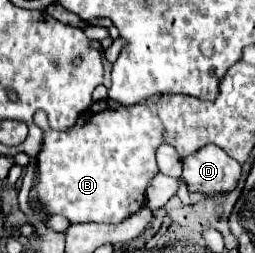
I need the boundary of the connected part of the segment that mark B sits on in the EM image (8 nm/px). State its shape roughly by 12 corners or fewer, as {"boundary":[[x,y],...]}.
{"boundary":[[94,102],[44,131],[38,208],[118,224],[146,204],[162,122]]}

